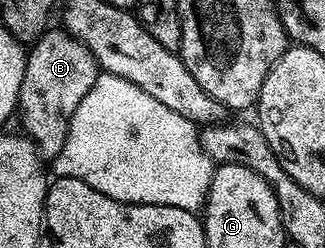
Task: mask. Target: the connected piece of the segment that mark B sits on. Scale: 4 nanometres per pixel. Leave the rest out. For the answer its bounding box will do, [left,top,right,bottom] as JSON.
[19,29,99,161]

